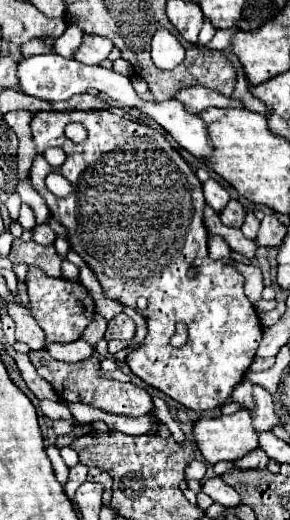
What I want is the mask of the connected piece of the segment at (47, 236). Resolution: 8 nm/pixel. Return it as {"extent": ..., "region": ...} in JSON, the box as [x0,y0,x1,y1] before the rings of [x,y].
{"extent":[32,223,56,245],"region":[[[42,223],[42,225],[36,225],[32,229],[32,241],[40,243],[40,245],[52,245],[56,239],[56,233],[50,229],[48,223]]]}

